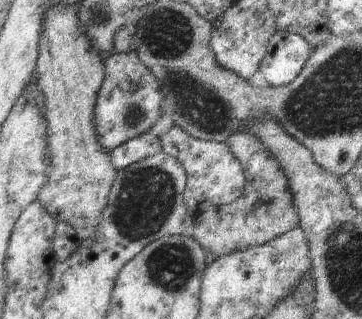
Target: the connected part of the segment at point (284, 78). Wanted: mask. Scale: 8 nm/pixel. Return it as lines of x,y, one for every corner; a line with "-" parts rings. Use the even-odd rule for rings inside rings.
278,31
274,40
269,40
268,49
270,56
266,56
262,72
275,87
294,82
314,51
303,36
286,31

